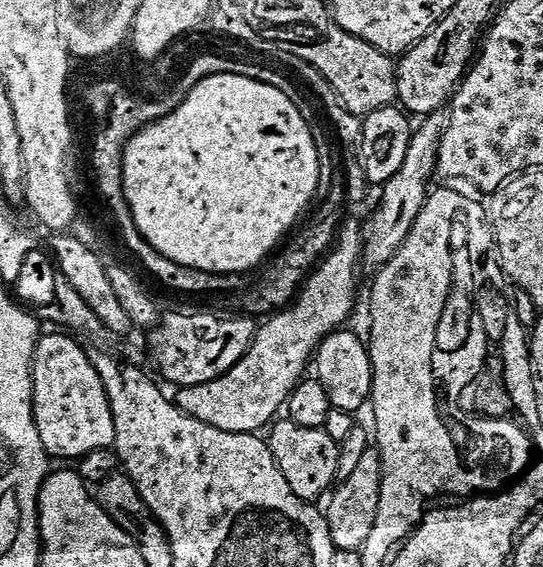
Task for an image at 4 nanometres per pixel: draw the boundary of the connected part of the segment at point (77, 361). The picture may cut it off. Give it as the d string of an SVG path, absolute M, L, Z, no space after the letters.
M65 333L42 334L33 354L33 420L39 429L39 441L54 460L84 460L92 451L108 451L115 441L115 421L111 417L109 398L103 389L103 381L89 360L89 351L76 343L76 338Z

